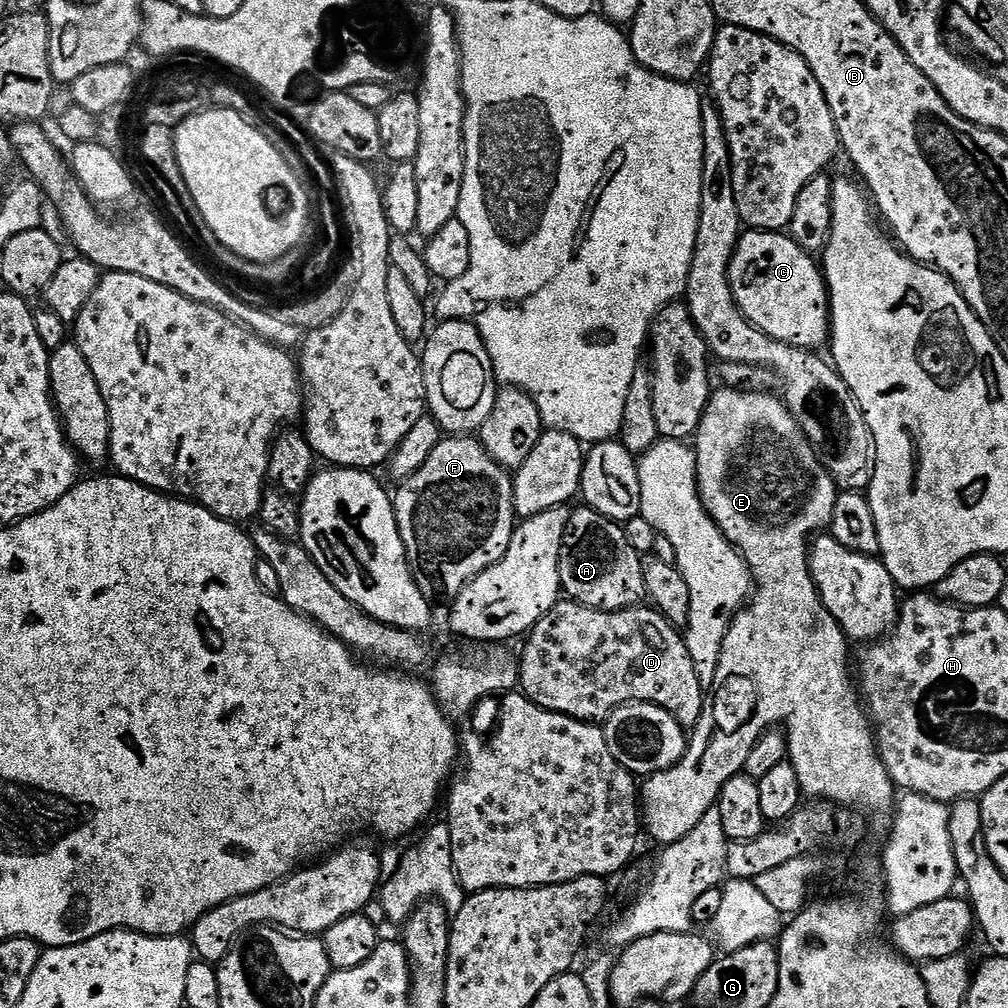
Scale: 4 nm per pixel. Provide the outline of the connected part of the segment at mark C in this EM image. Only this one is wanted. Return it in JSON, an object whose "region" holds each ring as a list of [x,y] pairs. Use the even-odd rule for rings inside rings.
{"region":[[[748,230],[743,233],[734,250],[734,258],[728,267],[728,281],[740,312],[752,321],[759,332],[795,348],[820,350],[830,340],[830,309],[828,306],[828,285],[824,283],[821,265],[816,264],[811,255],[803,252],[793,242],[791,235],[783,231],[757,232]]]}

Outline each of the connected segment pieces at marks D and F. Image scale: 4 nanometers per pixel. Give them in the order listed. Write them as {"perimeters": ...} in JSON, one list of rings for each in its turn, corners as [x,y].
{"perimeters":[[[[561,599],[549,612],[542,617],[532,631],[527,633],[523,641],[524,653],[518,656],[518,667],[520,670],[519,691],[530,697],[538,706],[542,706],[547,712],[557,712],[563,716],[573,716],[576,720],[589,722],[603,722],[615,708],[621,708],[623,704],[639,702],[642,704],[657,704],[664,708],[685,730],[695,728],[700,720],[701,714],[706,711],[706,689],[698,682],[698,674],[694,674],[694,662],[690,658],[688,648],[684,645],[684,637],[663,614],[651,606],[637,606],[627,608],[621,612],[603,612],[597,608],[591,608],[580,604],[577,600]]],[[[452,434],[441,439],[440,444],[434,446],[430,458],[422,462],[422,466],[409,480],[397,487],[400,489],[394,492],[392,501],[396,525],[408,555],[414,582],[429,602],[455,600],[474,577],[504,557],[512,541],[512,534],[518,527],[513,479],[513,473],[509,469],[490,458],[479,439],[468,434]]]]}

